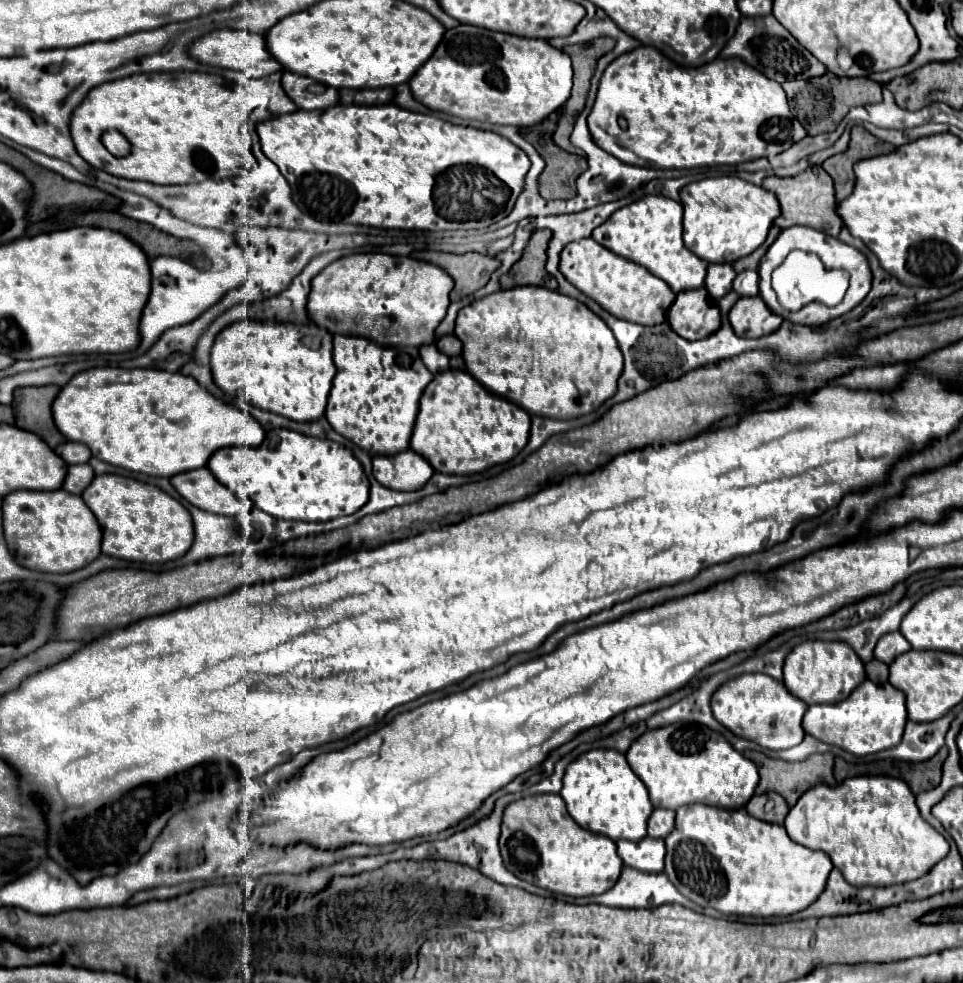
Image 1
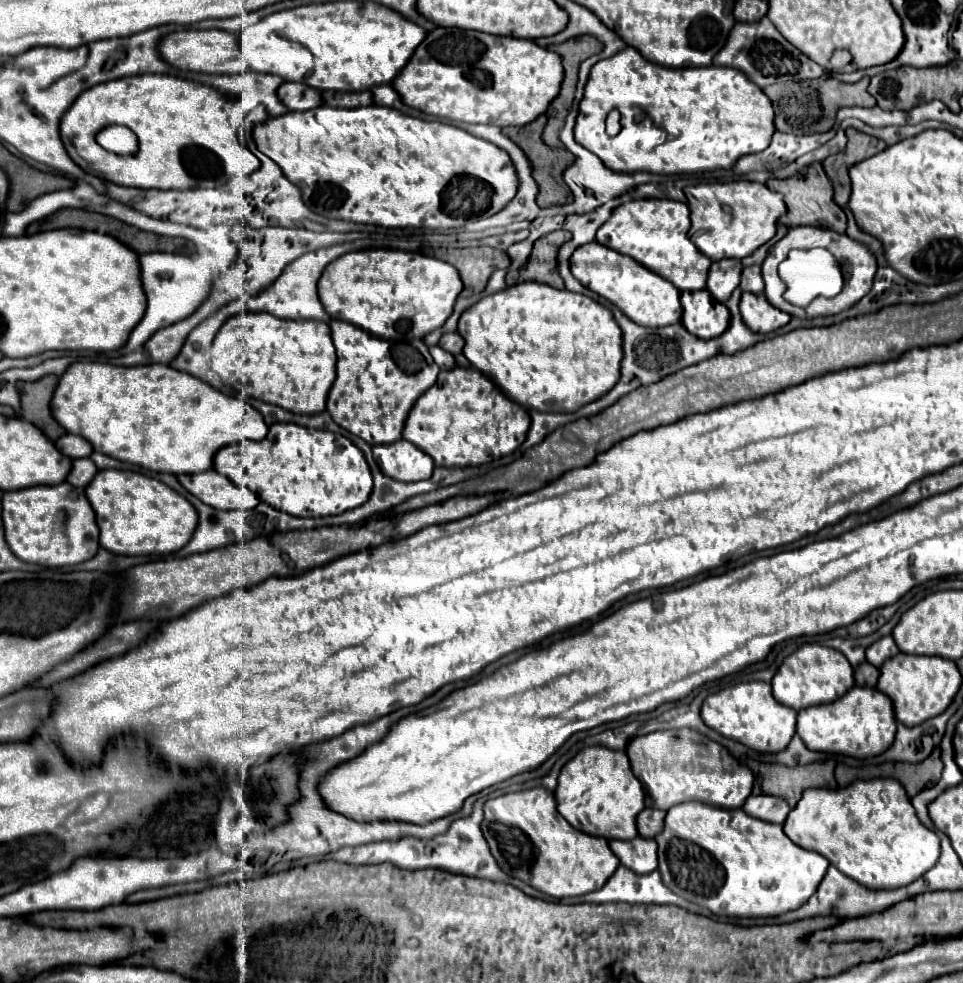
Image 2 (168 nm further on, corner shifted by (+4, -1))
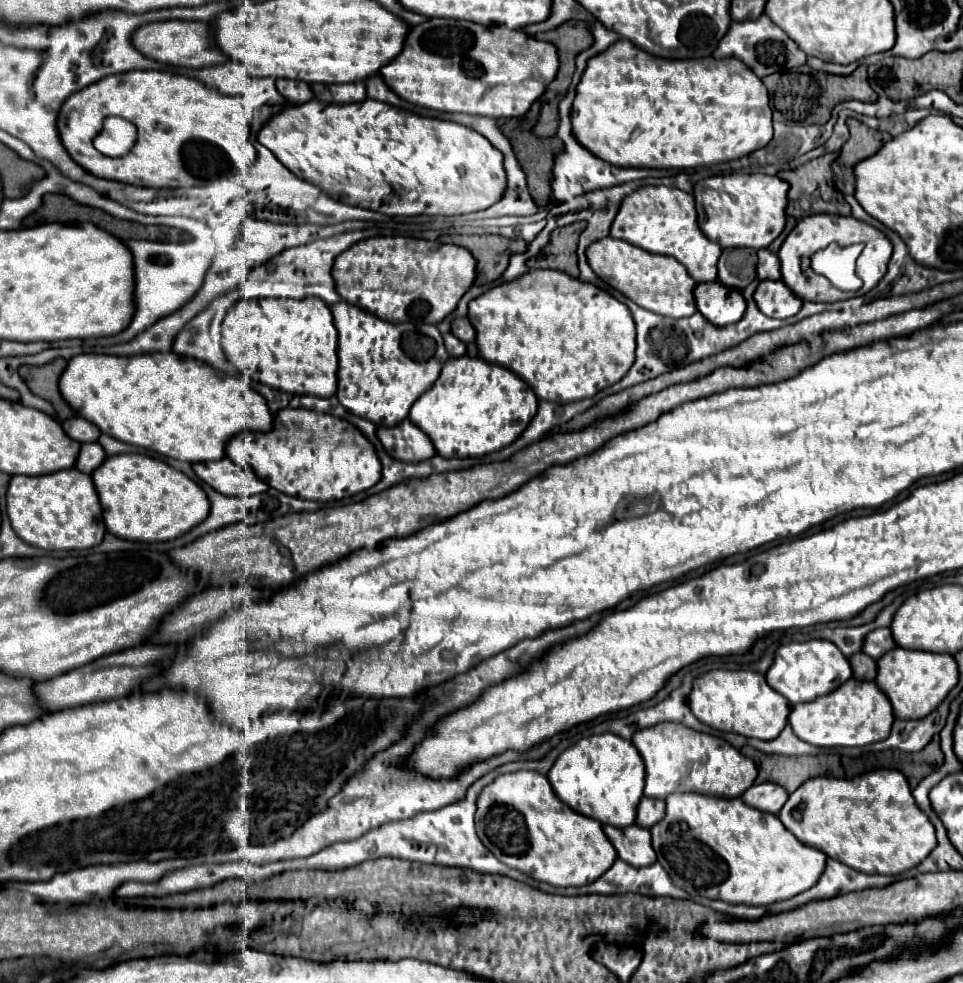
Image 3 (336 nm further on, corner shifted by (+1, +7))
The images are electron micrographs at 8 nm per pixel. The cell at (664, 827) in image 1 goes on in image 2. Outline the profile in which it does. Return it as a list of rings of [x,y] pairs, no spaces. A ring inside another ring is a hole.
[[[642,809],[636,817],[636,829],[640,837],[656,837],[662,831],[666,811],[660,809]]]

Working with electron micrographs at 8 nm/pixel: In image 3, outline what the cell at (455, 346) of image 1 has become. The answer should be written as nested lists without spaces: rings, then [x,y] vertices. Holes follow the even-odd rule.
[[[461,317],[461,319],[453,319],[451,323],[451,333],[461,339],[463,343],[473,343],[475,341],[475,329],[471,327],[469,319],[467,317]]]

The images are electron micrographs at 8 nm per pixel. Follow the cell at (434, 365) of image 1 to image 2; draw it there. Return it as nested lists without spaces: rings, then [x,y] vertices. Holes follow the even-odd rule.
[[[438,345],[436,347],[430,347],[430,351],[432,351],[432,357],[434,357],[434,361],[436,361],[436,365],[440,369],[452,369],[452,367],[456,367],[456,361],[454,361],[454,355],[452,353],[444,351]]]

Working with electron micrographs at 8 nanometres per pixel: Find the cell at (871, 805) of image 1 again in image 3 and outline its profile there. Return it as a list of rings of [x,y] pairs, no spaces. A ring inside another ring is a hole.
[[[873,769],[853,779],[835,777],[813,777],[807,779],[795,793],[789,795],[787,803],[779,811],[781,823],[801,841],[819,847],[833,859],[869,875],[899,875],[917,867],[935,849],[935,827],[919,811],[905,775],[897,769]]]

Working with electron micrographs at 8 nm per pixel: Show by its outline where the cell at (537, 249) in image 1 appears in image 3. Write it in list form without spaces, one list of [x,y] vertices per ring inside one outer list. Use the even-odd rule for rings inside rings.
[[[571,225],[555,229],[549,237],[549,243],[535,257],[535,261],[537,261],[535,267],[555,269],[555,271],[563,271],[571,277],[577,277],[579,275],[577,255],[575,255],[577,239],[579,239],[579,233]]]

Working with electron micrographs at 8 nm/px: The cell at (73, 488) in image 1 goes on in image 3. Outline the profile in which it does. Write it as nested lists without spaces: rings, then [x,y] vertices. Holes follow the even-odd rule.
[[[83,443],[81,445],[81,453],[77,457],[75,467],[83,473],[93,473],[101,463],[105,461],[105,451],[99,443]]]

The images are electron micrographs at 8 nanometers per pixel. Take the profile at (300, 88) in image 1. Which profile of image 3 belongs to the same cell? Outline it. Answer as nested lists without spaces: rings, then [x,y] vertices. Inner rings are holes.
[[[277,79],[277,91],[291,103],[307,103],[315,97],[309,83],[299,83],[293,79]]]

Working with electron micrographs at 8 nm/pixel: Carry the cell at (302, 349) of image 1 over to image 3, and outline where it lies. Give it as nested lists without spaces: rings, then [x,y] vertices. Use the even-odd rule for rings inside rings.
[[[243,299],[227,311],[221,335],[227,359],[249,379],[295,395],[335,395],[337,329],[321,299]]]

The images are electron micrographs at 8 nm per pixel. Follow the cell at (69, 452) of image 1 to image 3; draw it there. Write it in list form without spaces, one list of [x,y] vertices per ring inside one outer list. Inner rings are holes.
[[[81,417],[67,419],[67,421],[63,423],[63,431],[65,431],[71,439],[75,439],[75,441],[79,441],[79,443],[97,441],[99,435],[101,435],[101,431],[99,431],[93,423],[89,423],[87,419],[81,419]]]

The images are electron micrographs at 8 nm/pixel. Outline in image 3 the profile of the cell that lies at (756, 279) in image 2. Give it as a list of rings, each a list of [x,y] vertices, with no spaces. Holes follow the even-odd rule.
[[[761,249],[757,251],[757,279],[779,279],[779,259],[775,253]]]

